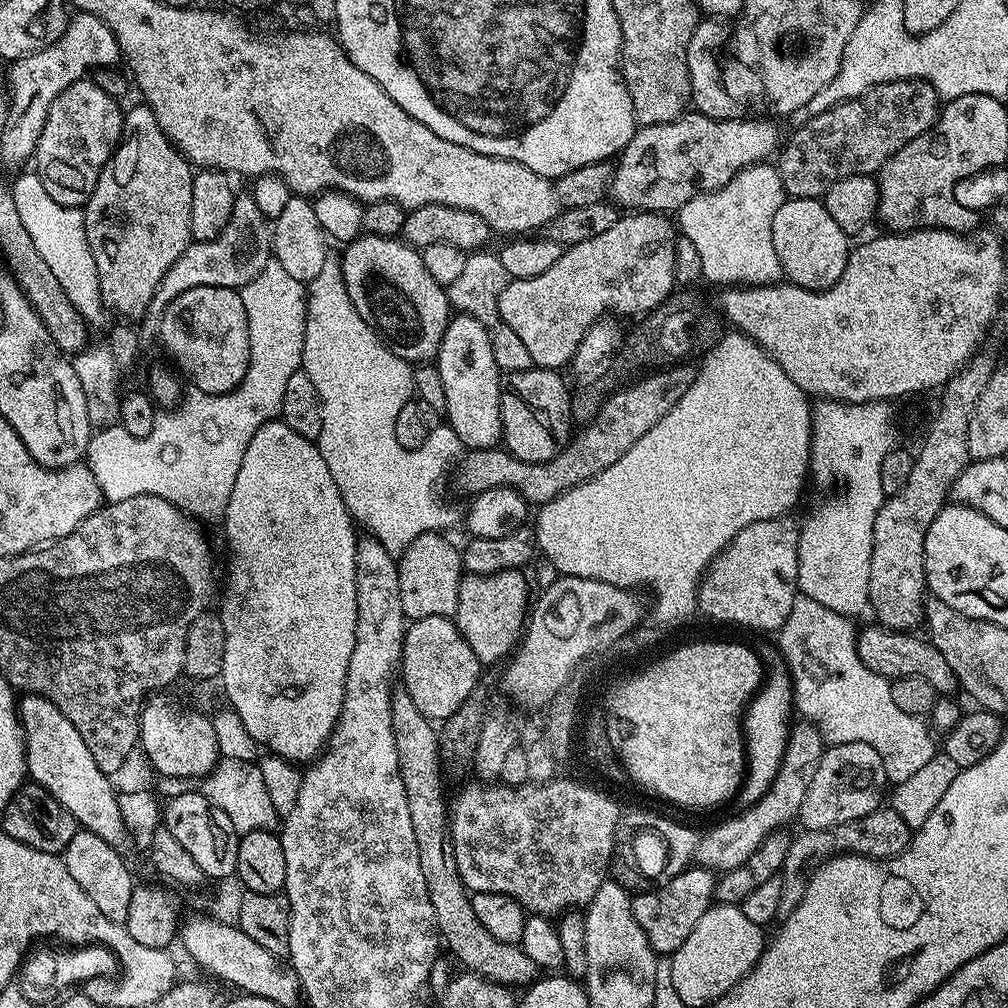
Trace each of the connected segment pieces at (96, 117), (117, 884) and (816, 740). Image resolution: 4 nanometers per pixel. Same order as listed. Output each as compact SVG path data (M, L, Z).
M92 78L66 86L66 90L54 98L50 114L46 114L46 126L42 126L42 138L38 138L34 157L34 170L42 178L42 186L46 186L46 194L50 194L54 202L62 202L62 206L71 208L87 204L106 162L120 143L120 131L124 125L124 112L120 104L117 97L106 94L106 90L102 90L102 86L98 86Z
M77 830L74 838L70 838L70 846L66 846L62 859L66 870L70 870L70 878L74 878L78 886L82 886L82 891L93 900L94 906L98 906L100 913L110 918L110 922L127 925L134 881L132 872L124 861L125 857L102 842L98 834Z
M811 722L793 723L788 733L788 745L784 751L782 766L778 770L770 790L766 790L766 794L762 794L762 798L758 802L749 804L743 810L740 810L744 812L730 817L729 820L722 821L721 824L714 825L705 836L703 833L696 845L695 863L701 868L711 868L720 874L734 870L738 866L742 866L742 862L746 862L746 858L750 858L750 854L754 854L760 849L760 843L771 832L781 831L785 826L788 826L784 824L790 823L791 820L795 821L802 810L802 801L806 799L806 790L810 790L810 778L818 770L818 762L824 757L825 747L824 737L820 735L819 730Z

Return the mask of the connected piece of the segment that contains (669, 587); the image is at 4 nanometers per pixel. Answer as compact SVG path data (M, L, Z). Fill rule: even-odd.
M725 331L718 343L699 361L696 377L686 394L678 398L670 414L666 414L666 418L662 418L658 426L646 430L646 434L642 434L642 438L638 438L638 442L634 442L634 446L630 446L630 450L626 450L626 454L622 454L622 458L618 458L618 462L614 462L610 470L602 470L602 474L590 478L585 484L574 486L548 504L539 505L540 517L536 524L534 520L539 551L542 556L544 552L545 558L557 568L555 571L561 576L590 578L629 590L649 588L656 595L652 612L661 620L656 619L661 625L676 624L679 620L686 619L692 611L697 611L698 589L708 565L736 537L738 530L750 526L750 522L762 522L785 515L789 511L788 507L799 498L804 480L806 484L810 476L808 459L812 456L812 409L813 405L806 393L786 375L786 370L782 370L778 362L774 362L774 358L765 354L762 346L754 342L754 338L750 338L745 332Z

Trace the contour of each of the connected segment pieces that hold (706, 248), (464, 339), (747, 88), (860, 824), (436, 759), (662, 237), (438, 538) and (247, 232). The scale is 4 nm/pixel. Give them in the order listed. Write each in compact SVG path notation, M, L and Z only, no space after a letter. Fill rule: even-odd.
M775 163L752 164L713 192L697 192L690 202L686 202L678 210L679 235L690 238L698 249L698 258L702 258L702 277L719 286L755 286L757 284L779 284L784 271L778 262L778 250L774 250L774 214L778 214L778 206L782 206L786 193L782 186L780 169Z
M453 315L434 357L436 369L442 374L442 386L446 386L447 427L458 434L461 445L468 450L497 447L504 435L500 413L502 373L490 350L491 337L491 331L482 322Z
M704 18L690 34L690 46L686 46L686 66L692 87L691 103L695 111L719 120L743 120L759 100L762 100L760 79L745 64L731 62L720 64L720 51L725 51L730 40L730 28L723 19Z
M881 806L857 820L851 820L838 826L830 826L826 830L804 830L801 833L801 836L798 836L798 834L792 836L790 854L786 854L786 862L784 863L782 873L782 906L780 907L781 913L784 914L793 912L798 906L798 902L802 902L802 894L806 890L808 879L827 860L832 859L834 856L845 854L870 856L874 860L889 860L891 856L902 854L908 849L909 844L912 842L914 830L910 826L906 826L906 822L902 822L902 814L898 814L890 806Z
M396 690L393 691L392 694L392 725L394 726L394 740L396 742L396 745L398 746L398 770L400 771L400 777L402 778L402 786L406 786L406 806L410 806L410 823L414 826L414 842L418 842L418 866L422 866L422 878L426 878L426 890L430 894L430 902L434 906L434 918L436 919L436 926L439 932L439 935L442 937L443 943L446 945L448 944L448 948L450 951L453 952L454 955L457 956L458 959L461 960L462 963L464 963L463 967L467 969L467 971L470 972L477 972L479 976L482 978L486 978L487 980L494 981L495 984L507 984L509 986L517 986L516 984L524 984L523 986L528 986L533 983L541 975L542 969L534 962L534 958L530 958L530 954L526 954L524 952L524 949L520 947L519 944L511 944L510 942L502 942L498 938L494 938L494 934L490 934L490 930L486 930L486 926L482 926L482 922L478 920L478 914L474 914L474 906L472 905L472 896L470 895L467 888L464 886L464 879L461 878L461 876L458 874L458 866L456 865L456 859L454 858L454 846L452 845L452 825L450 823L450 808L449 805L446 803L446 796L444 800L444 784L442 781L440 781L440 772L442 776L442 757L440 754L440 741L438 739L438 732L437 729L434 727L433 721L427 720L425 716L422 714L422 710L418 710L418 706L414 706L414 701L410 699L410 694L408 692L405 692L403 690Z
M637 212L635 214L621 215L620 220L614 222L614 226L610 226L610 230L605 230L603 234L589 238L586 242L578 242L574 246L565 248L562 258L558 258L558 262L554 262L554 266L550 266L550 270L546 270L546 274L538 274L538 278L509 279L506 290L502 290L502 294L498 298L499 319L506 326L510 326L510 330L515 330L519 340L528 347L530 358L535 367L551 368L553 370L563 369L563 364L567 365L572 357L575 356L578 346L582 342L582 338L588 333L589 328L605 314L616 314L612 312L640 312L639 314L647 314L672 295L677 287L677 282L674 278L674 246L676 245L678 232L674 227L673 221L671 224L668 220L671 219L667 215L658 212Z
M427 532L418 538L414 538L414 542L410 542L410 546L399 553L396 565L398 570L398 590L402 594L402 610L409 621L418 618L434 618L435 616L452 618L456 615L458 586L465 575L464 561L461 549L459 547L455 548L446 537L447 535L439 532Z
M251 194L237 195L232 202L232 213L227 226L212 240L198 240L188 244L186 250L182 250L182 254L178 254L178 262L174 262L174 266L170 266L170 270L166 270L166 278L162 278L158 290L154 290L154 298L150 298L148 314L143 317L142 325L144 324L146 331L155 333L159 329L160 319L164 317L166 306L170 306L170 302L174 302L174 298L178 298L178 294L184 294L186 290L192 290L198 286L237 290L245 288L254 278L258 278L258 274L262 274L262 270L266 270L266 266L273 256L273 225L266 214L262 214L262 210L258 208L258 204Z

